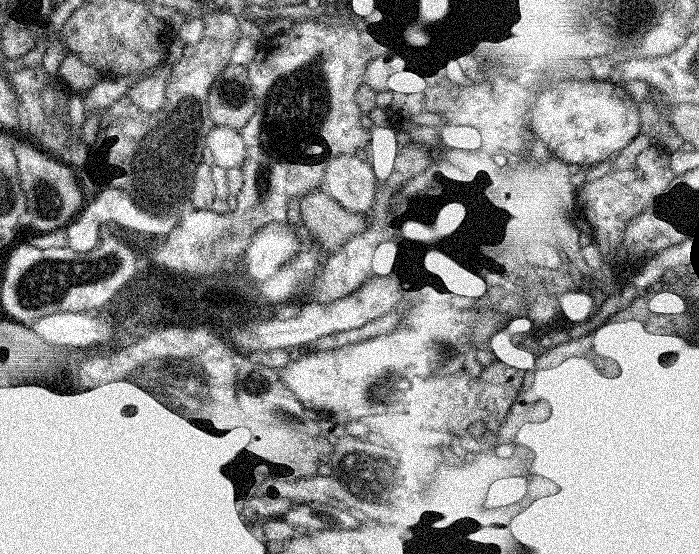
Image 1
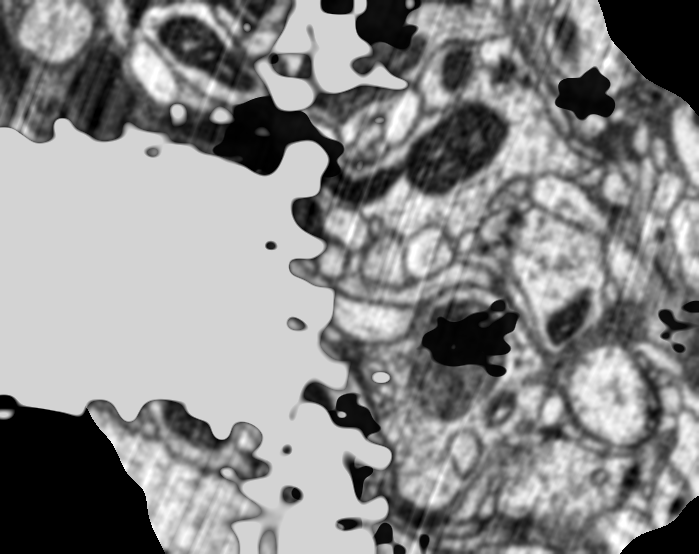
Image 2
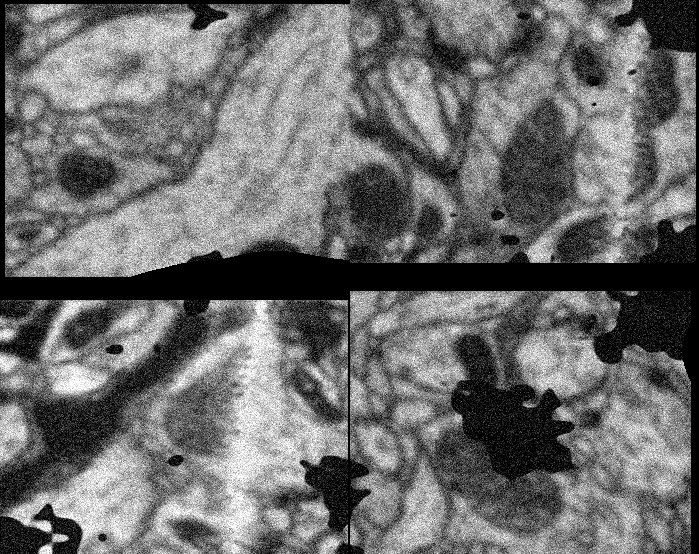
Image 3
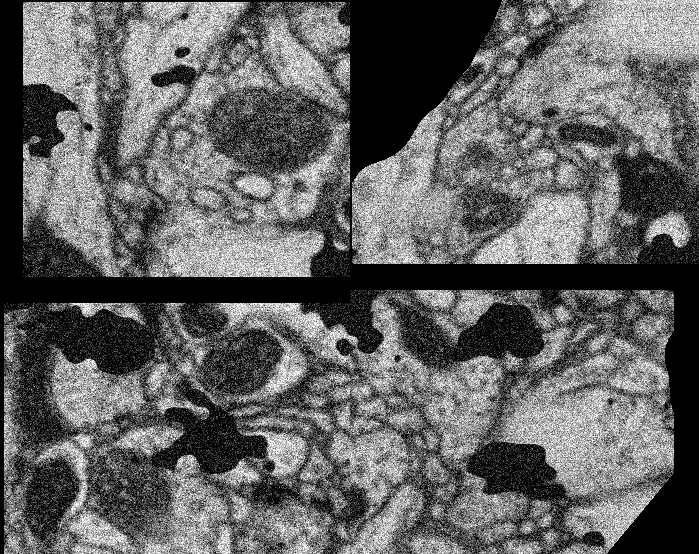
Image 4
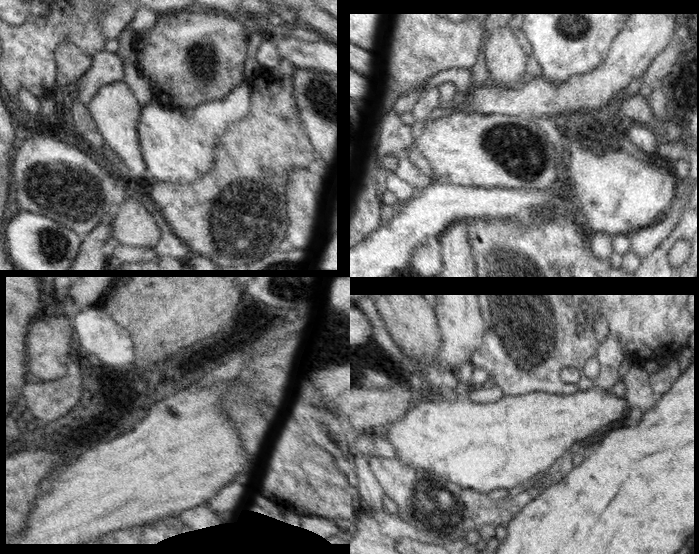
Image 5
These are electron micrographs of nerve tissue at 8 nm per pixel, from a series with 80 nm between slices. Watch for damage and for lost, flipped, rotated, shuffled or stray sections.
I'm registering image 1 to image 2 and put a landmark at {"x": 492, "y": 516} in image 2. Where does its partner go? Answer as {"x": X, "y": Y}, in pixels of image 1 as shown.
{"x": 609, "y": 266}

